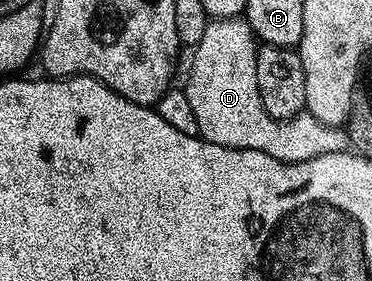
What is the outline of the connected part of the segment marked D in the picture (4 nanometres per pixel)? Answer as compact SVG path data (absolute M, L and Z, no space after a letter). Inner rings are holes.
M242 16L220 17L218 19L208 20L207 26L205 27L205 39L201 39L201 43L194 46L193 53L195 53L195 58L193 58L191 61L191 74L189 74L187 77L187 85L185 84L185 92L187 94L187 98L189 99L189 104L193 107L193 115L197 118L199 136L202 137L204 141L208 141L209 143L217 143L226 149L256 149L257 151L265 151L269 155L273 155L273 159L281 159L282 161L288 161L288 163L308 161L309 159L320 157L326 153L340 152L340 130L336 128L336 126L323 125L319 121L316 121L312 113L304 111L299 113L296 117L289 118L287 121L276 121L270 117L269 112L265 111L265 107L262 106L262 101L259 98L257 71L255 70L256 52L257 38L255 32L249 27L249 23Z

